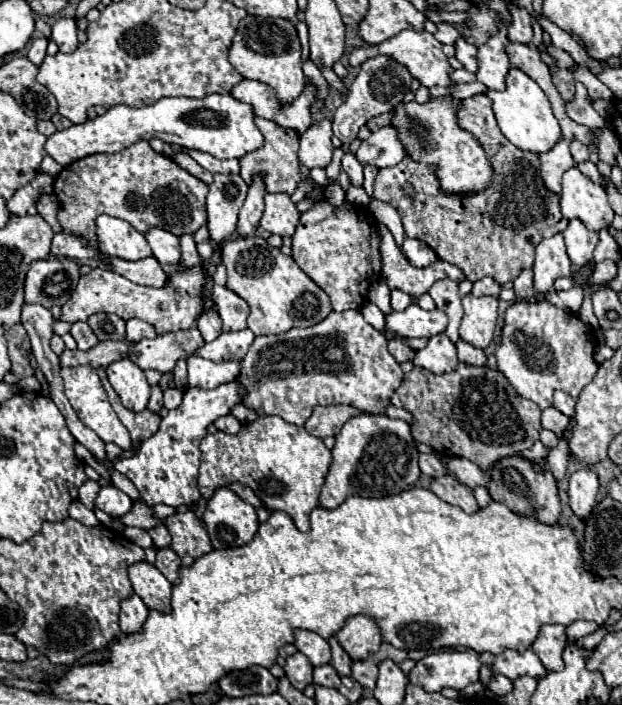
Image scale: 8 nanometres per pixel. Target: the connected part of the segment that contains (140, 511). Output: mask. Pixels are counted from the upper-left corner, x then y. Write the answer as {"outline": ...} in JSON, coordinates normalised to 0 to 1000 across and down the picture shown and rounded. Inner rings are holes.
{"outline":[[[232,709],[215,712],[209,729],[199,729],[196,735],[191,735],[191,740],[199,746],[219,746],[219,749],[232,749],[232,752],[244,752],[248,746],[260,743],[260,738],[248,732],[244,721]]]}

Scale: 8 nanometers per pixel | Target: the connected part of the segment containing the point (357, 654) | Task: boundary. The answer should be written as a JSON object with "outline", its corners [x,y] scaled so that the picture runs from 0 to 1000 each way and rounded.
{"outline":[[[595,874],[559,877],[553,891],[540,899],[540,908],[566,936],[588,936],[595,928],[608,925],[614,913],[611,891]]]}

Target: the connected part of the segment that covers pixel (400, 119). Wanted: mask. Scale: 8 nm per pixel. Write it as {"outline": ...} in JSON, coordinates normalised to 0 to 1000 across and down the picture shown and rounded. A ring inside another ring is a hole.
{"outline":[[[723,136],[695,139],[685,148],[662,145],[640,145],[633,150],[630,165],[630,182],[640,187],[640,199],[646,201],[653,221],[659,221],[669,230],[678,230],[685,235],[698,235],[698,247],[704,252],[704,261],[711,264],[711,272],[720,275],[765,275],[781,270],[791,252],[791,233],[772,207],[772,201],[752,187],[736,179],[736,150],[740,142],[730,142]]]}

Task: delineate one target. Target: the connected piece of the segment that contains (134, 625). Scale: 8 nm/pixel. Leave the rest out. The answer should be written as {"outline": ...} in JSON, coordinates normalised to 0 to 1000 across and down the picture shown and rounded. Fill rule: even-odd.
{"outline":[[[212,845],[196,854],[193,891],[199,899],[219,899],[222,894],[228,894],[235,877],[238,877],[238,862],[222,845]]]}

